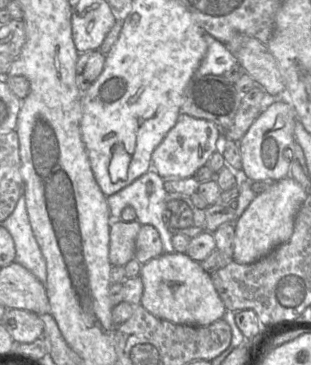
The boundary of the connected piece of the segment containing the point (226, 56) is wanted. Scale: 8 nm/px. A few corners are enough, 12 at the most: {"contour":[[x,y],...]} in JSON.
{"contour":[[204,33],[207,52],[193,74],[223,75],[238,63],[216,38]]}

